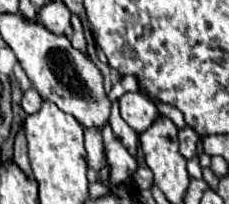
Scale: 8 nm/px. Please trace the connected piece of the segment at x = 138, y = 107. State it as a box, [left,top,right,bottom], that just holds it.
[119,92,159,134]

